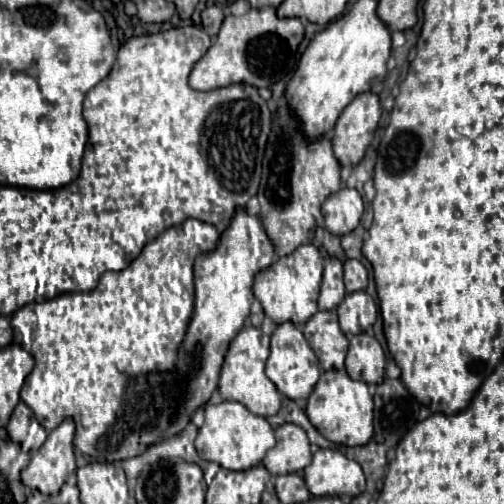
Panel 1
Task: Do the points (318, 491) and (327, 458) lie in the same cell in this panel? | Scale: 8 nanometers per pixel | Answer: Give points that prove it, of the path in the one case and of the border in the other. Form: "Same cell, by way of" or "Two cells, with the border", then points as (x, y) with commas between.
Same cell, by way of (322, 488)

